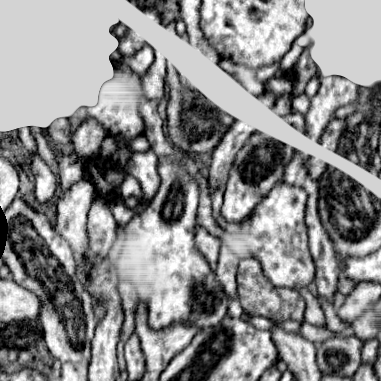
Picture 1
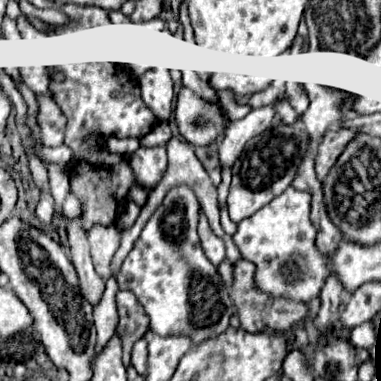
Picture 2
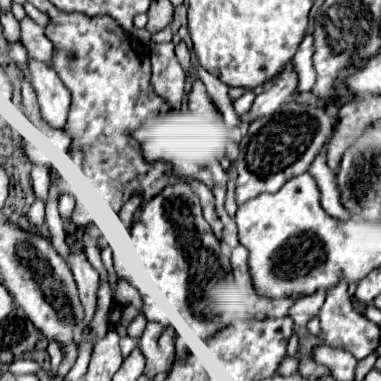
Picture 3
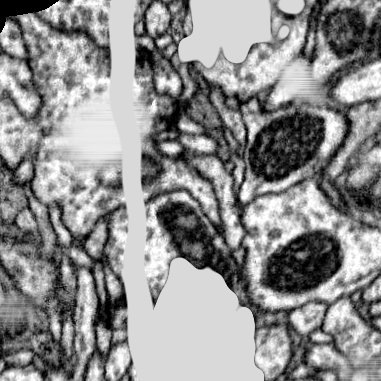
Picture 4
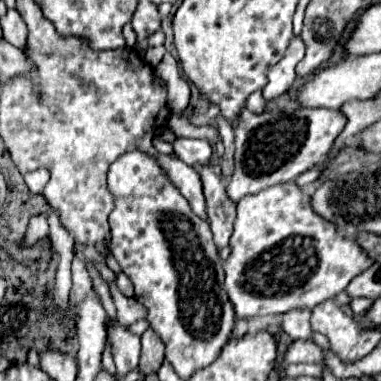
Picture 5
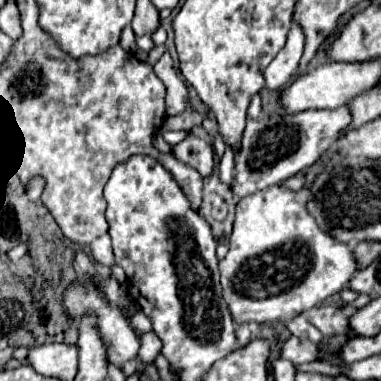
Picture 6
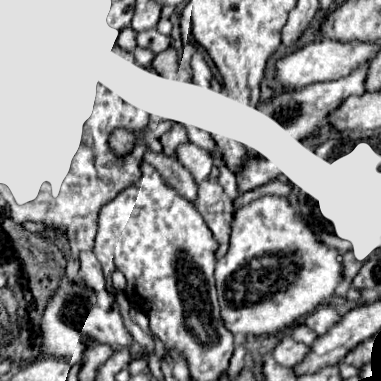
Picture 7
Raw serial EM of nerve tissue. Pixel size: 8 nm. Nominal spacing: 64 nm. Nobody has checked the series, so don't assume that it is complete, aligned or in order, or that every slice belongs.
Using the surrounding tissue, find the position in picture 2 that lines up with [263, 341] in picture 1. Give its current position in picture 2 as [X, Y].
[264, 348]

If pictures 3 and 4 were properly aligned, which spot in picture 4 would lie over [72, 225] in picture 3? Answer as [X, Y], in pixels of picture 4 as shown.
[66, 220]

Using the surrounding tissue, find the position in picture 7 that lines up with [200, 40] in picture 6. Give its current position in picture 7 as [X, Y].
[215, 3]

